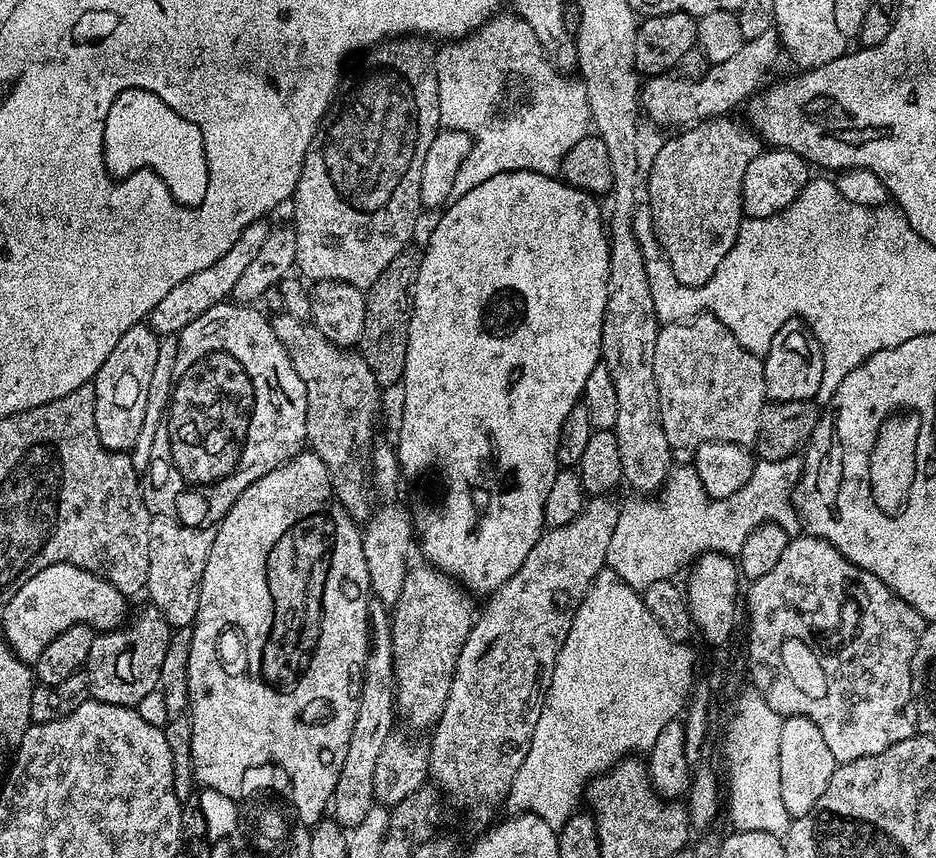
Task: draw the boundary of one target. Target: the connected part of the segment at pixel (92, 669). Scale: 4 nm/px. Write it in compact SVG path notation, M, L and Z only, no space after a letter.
M151 602L145 603L145 608L138 609L129 618L128 624L116 627L101 631L94 638L94 646L90 646L86 665L88 695L98 702L136 708L146 694L160 687L162 662L174 629Z

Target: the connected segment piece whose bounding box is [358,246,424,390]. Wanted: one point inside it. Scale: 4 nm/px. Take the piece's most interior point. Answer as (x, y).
(383, 341)

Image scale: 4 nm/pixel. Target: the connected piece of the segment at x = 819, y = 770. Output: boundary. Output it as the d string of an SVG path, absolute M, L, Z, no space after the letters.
M790 716L784 720L782 739L778 745L778 771L782 774L782 803L789 817L805 816L814 802L826 794L826 786L830 786L836 766L834 754L830 754L818 726L814 726L810 718Z

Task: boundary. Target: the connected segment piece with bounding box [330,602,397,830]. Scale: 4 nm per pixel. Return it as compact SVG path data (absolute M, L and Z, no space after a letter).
M376 602L368 605L368 657L364 663L364 680L360 683L358 714L354 718L354 730L350 730L350 742L346 746L346 762L338 774L338 786L330 801L330 816L341 828L351 830L370 814L374 806L374 766L382 755L382 746L394 735L392 724L396 718L396 687L394 686L394 650L392 649L392 618L389 609Z

